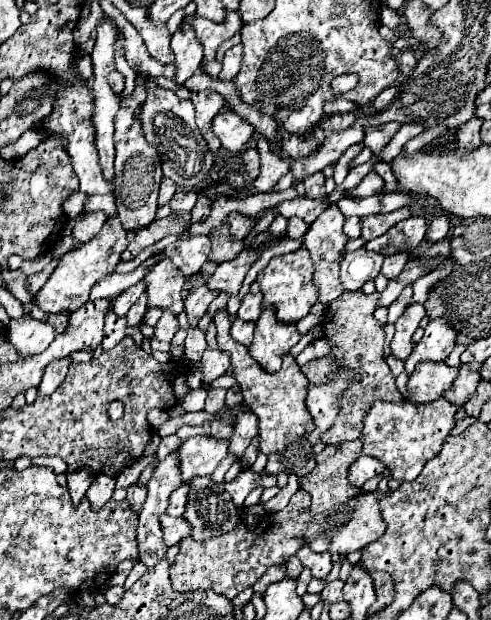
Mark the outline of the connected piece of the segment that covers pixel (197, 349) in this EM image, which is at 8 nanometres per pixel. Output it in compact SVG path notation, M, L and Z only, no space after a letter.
M185 311L178 316L180 328L186 330L185 359L191 363L198 362L203 352L208 349L205 333L199 328L192 328L188 324Z

